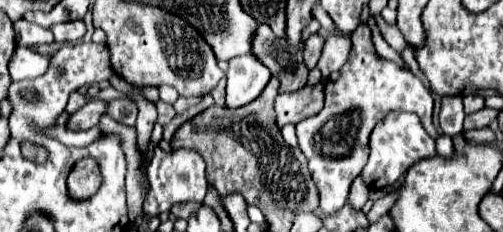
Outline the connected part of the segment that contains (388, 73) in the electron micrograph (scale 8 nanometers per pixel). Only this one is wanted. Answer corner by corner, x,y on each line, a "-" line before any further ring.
359,25
351,33
351,53
347,63
343,69
331,73
325,83
325,107
297,125
299,149
309,161
311,177
321,193
319,207
325,215
333,215
345,205
353,179
367,163
369,135
373,127
393,111
417,113
425,131
431,137
437,137
431,121
433,97
429,89
409,69
383,59
373,47
371,29

